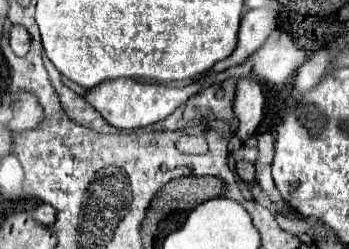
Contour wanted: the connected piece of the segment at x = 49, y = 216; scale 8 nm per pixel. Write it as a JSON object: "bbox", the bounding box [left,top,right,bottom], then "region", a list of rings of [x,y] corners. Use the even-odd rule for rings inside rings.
{"bbox":[33,205,55,227],"region":[[[39,205],[39,207],[35,209],[33,217],[35,217],[39,223],[47,225],[47,227],[51,227],[51,225],[55,223],[55,211],[53,211],[51,205]]]}

